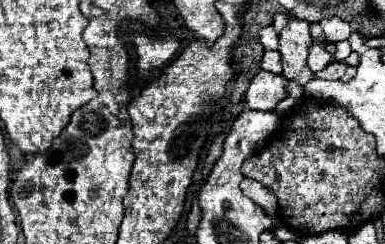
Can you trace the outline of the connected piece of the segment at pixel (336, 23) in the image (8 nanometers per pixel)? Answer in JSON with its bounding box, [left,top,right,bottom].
[325,17,351,43]

